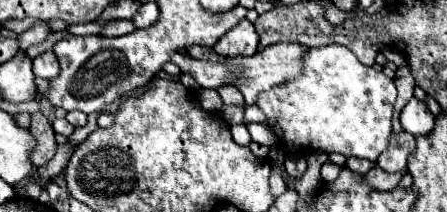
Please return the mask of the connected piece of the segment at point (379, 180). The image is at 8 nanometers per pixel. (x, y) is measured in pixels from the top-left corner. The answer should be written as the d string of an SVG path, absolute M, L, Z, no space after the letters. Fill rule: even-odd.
M372 167L372 171L368 171L364 177L364 183L368 183L372 189L376 191L392 191L398 187L398 181L402 179L400 175L392 175L392 173L386 173L382 167Z

